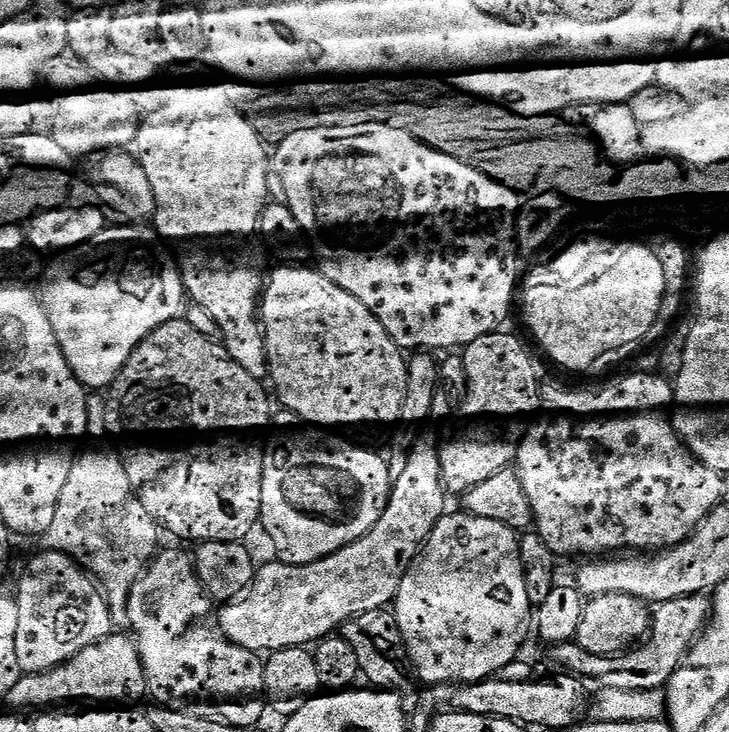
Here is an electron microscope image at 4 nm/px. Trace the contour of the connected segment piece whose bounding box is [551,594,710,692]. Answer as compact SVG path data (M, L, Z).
M707 595L683 596L655 605L651 613L650 633L639 646L625 650L615 656L590 654L578 643L557 644L551 649L552 656L571 675L594 680L599 687L646 692L663 689L670 677L678 671L692 645L700 639L710 619L710 600Z

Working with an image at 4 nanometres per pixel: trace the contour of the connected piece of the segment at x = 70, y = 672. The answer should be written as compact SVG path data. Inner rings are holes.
M113 634L50 672L38 676L21 675L14 690L10 690L6 704L12 710L48 710L53 706L71 705L68 704L71 700L93 700L96 706L136 706L148 695L148 678L135 639L131 635Z

